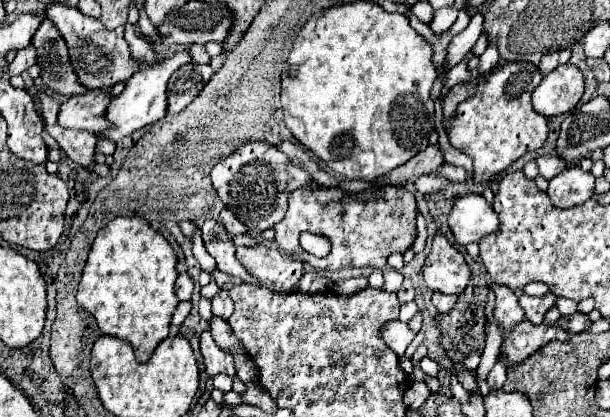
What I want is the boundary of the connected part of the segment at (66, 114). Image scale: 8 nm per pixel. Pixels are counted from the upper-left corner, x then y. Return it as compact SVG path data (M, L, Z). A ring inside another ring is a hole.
M86 90L82 94L70 96L58 114L58 124L72 130L88 130L100 134L112 124L106 120L106 110L110 104L110 90Z

